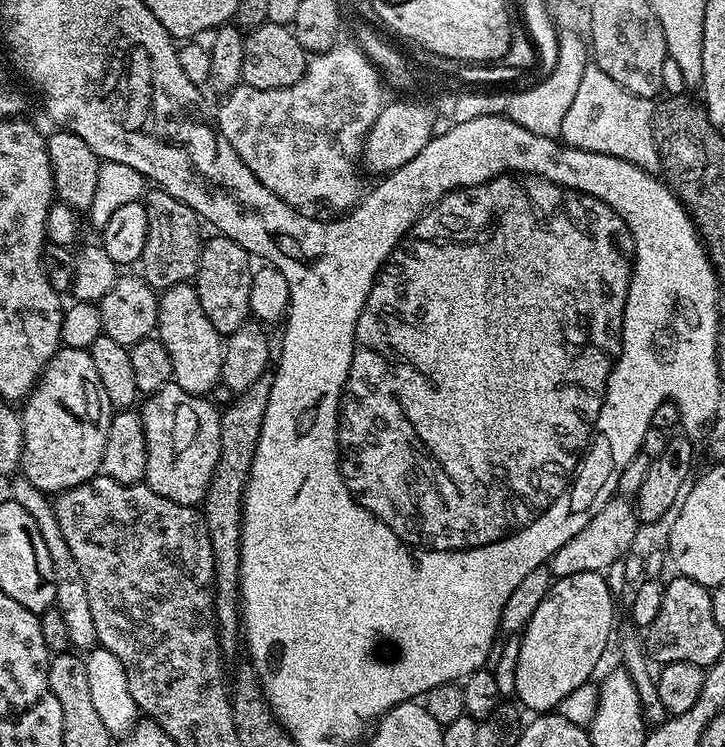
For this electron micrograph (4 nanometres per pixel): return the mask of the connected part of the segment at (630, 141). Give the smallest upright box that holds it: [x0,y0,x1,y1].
[559,66,659,173]

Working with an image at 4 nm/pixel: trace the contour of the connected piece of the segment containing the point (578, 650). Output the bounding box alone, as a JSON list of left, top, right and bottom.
[516,572,613,714]

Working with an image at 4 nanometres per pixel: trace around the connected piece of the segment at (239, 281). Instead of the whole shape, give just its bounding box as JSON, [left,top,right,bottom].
[194,234,254,338]

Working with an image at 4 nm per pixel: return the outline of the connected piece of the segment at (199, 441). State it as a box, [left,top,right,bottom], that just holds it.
[139,383,220,506]

